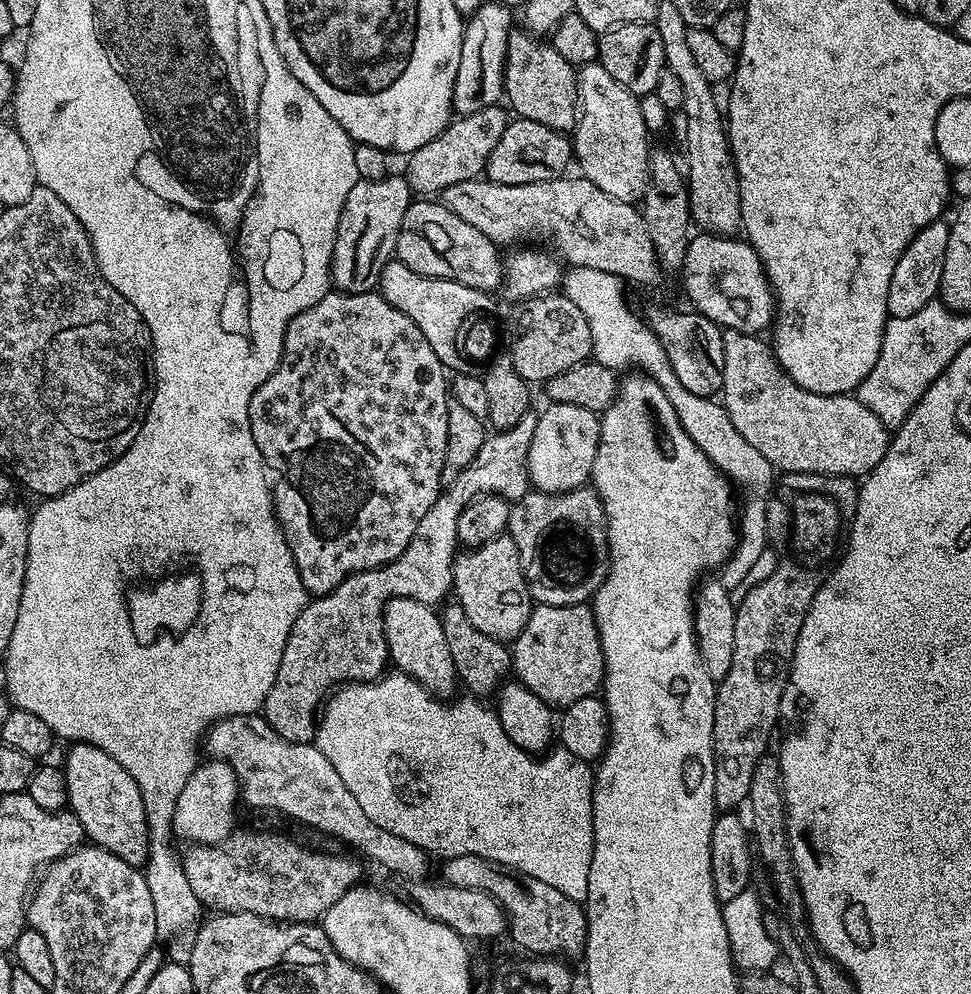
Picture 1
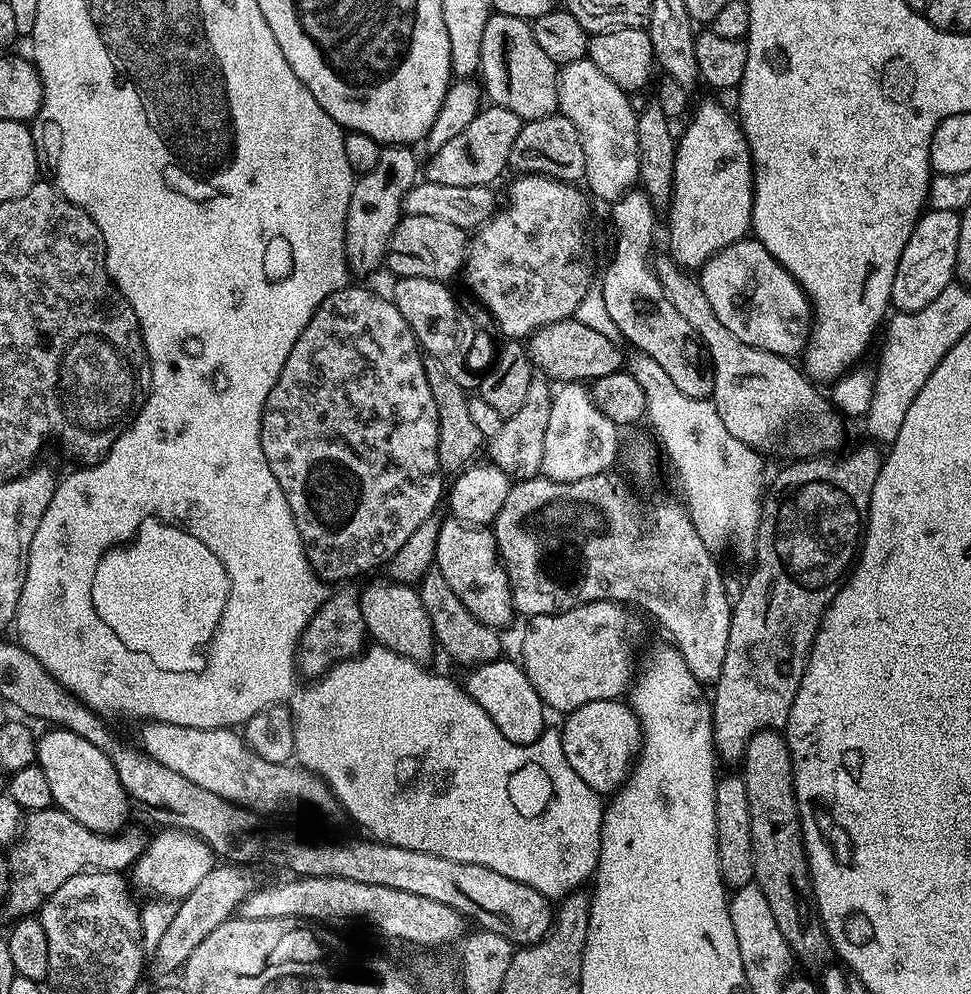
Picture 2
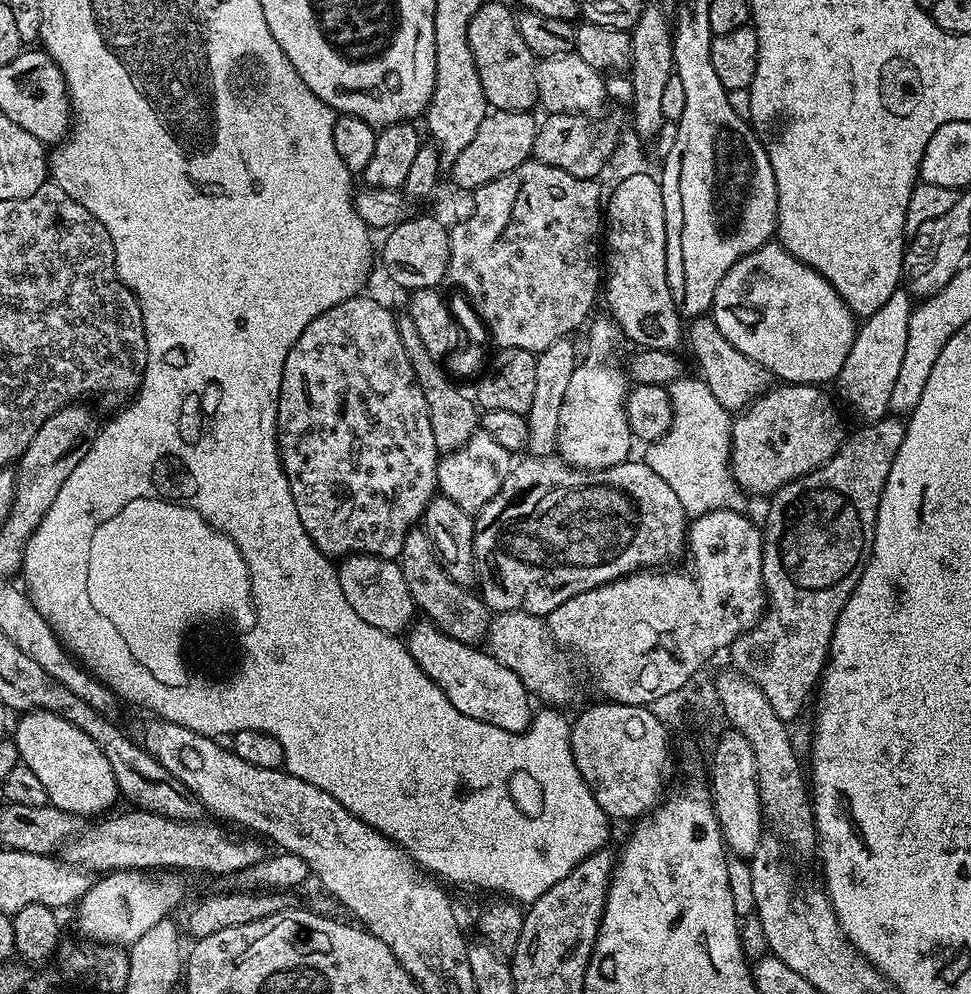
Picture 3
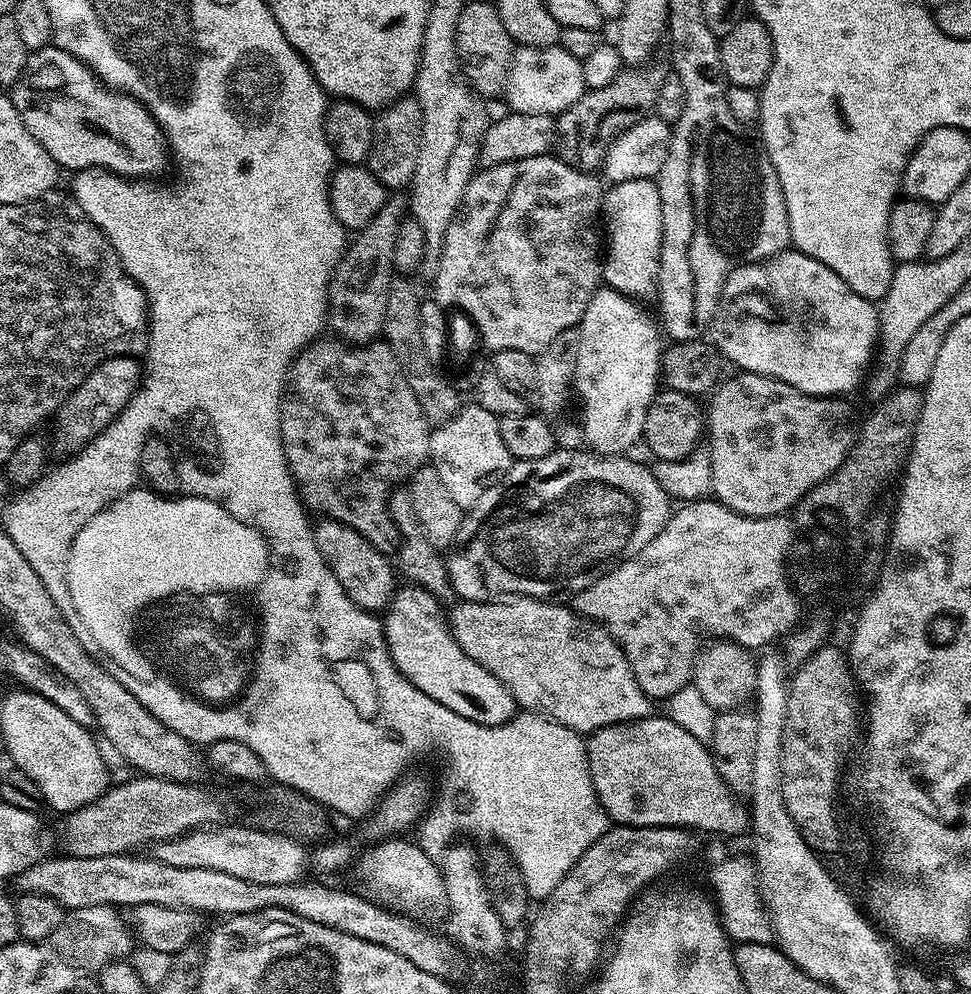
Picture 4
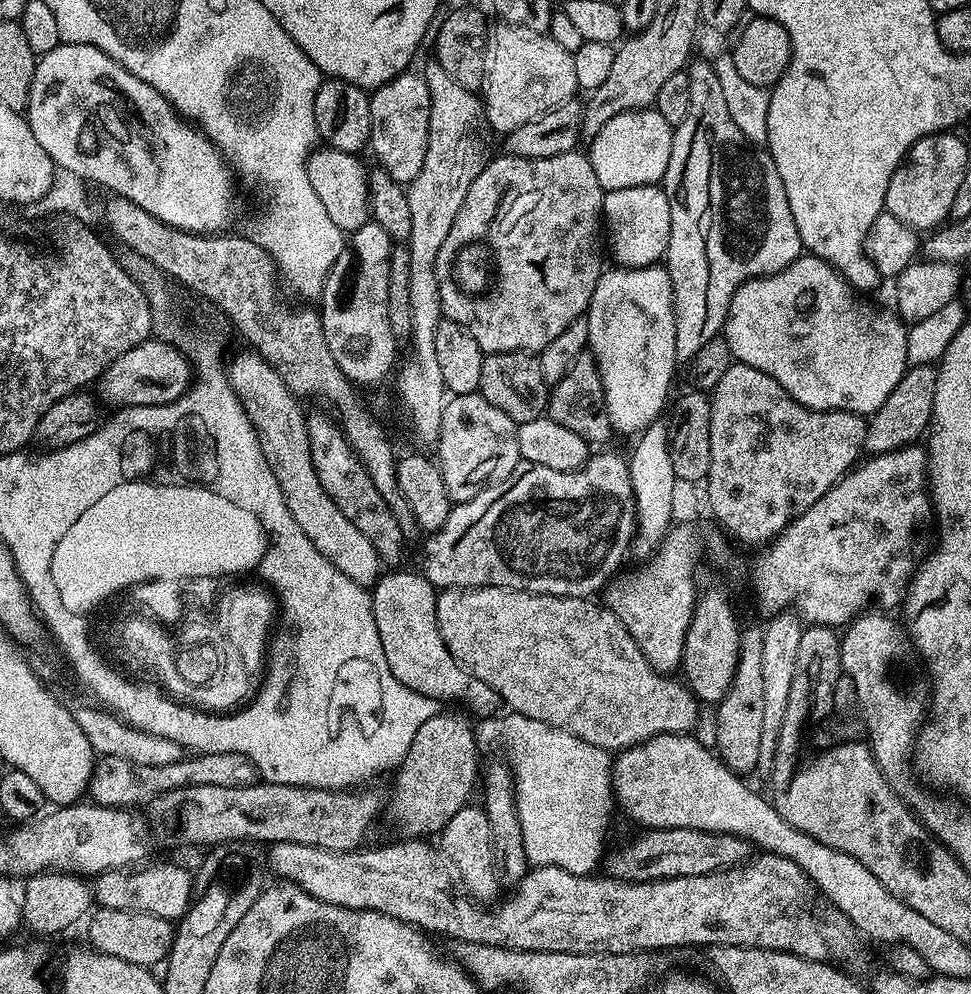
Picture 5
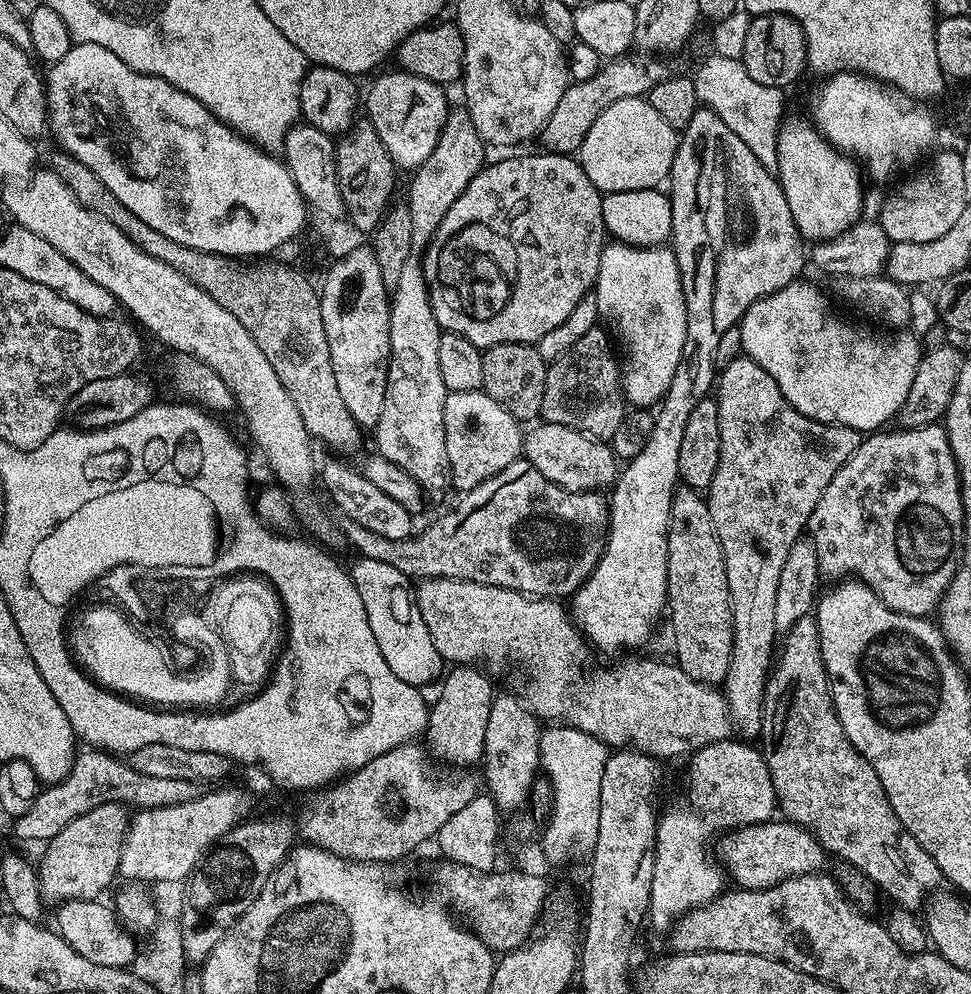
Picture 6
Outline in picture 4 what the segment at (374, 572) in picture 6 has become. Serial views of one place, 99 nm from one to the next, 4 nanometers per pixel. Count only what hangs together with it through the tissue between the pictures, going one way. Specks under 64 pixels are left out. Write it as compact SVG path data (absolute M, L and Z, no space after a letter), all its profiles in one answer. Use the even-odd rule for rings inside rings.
M397 587L392 601L389 602L382 616L384 641L394 666L410 683L418 686L422 694L434 698L434 702L442 702L442 706L454 710L454 714L462 714L462 718L470 722L478 722L482 726L502 726L510 722L518 711L515 698L510 694L510 690L506 690L501 680L494 678L494 674L486 670L486 666L478 666L478 662L474 662L474 658L470 658L470 654L466 654L462 646L458 646L458 642L452 637L446 612L440 608L443 608L441 601L424 588Z

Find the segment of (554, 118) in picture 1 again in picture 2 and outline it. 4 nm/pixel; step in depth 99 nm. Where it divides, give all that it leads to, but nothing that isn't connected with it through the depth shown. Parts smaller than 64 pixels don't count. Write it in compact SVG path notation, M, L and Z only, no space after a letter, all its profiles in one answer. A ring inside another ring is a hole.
M501 12L489 16L486 30L482 30L478 76L487 99L489 96L495 107L514 110L521 121L537 120L557 111L558 66L538 46L527 20L510 18L510 14Z

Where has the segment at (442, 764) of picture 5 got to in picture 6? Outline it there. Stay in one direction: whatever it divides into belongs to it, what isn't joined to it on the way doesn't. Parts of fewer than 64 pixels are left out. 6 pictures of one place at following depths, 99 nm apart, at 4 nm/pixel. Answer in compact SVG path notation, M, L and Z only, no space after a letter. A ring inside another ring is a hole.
M456 666L451 671L443 677L439 685L440 693L437 694L436 701L431 701L428 709L426 747L437 761L445 760L448 766L468 770L484 759L486 721L490 718L494 689L488 681L489 673L479 667Z

